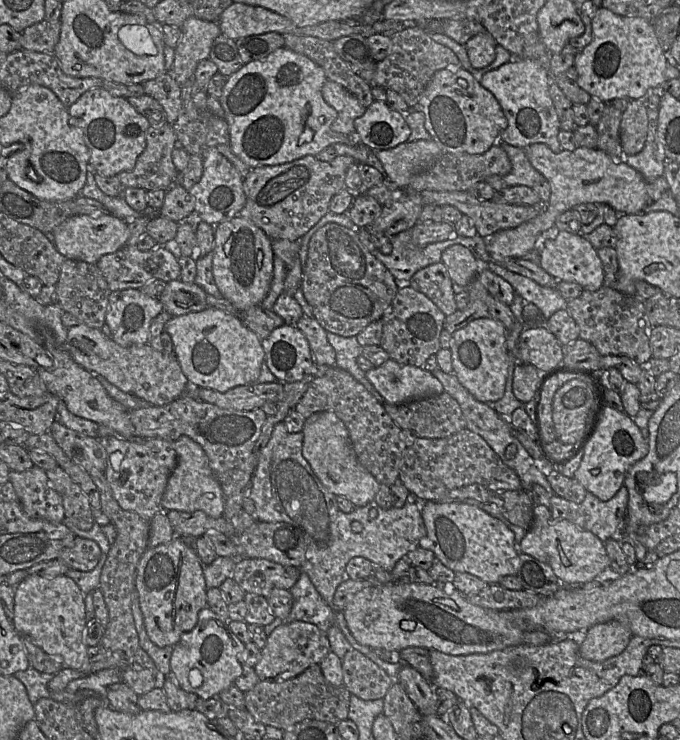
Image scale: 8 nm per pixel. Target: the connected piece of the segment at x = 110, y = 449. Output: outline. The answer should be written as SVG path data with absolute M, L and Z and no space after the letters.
M111 435L104 440L105 477L113 497L122 509L135 512L148 521L163 512L161 499L168 478L177 465L174 442L161 438L124 439L118 435Z

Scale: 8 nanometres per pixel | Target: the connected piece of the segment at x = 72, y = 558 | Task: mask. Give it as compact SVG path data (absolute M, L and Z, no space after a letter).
M76 537L74 542L62 551L58 559L69 569L89 572L97 566L100 556L101 550L95 541Z

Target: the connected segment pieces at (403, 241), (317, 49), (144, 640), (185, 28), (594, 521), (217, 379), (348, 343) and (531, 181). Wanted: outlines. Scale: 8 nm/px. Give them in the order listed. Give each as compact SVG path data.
M411 229L387 237L392 245L391 254L385 255L379 250L375 250L373 254L400 283L409 282L420 269L440 262L442 253L450 246L463 245L474 255L473 238L461 237L457 234L452 235L448 240L428 244L425 247L419 247L412 242Z
M282 35L284 47L317 63L324 70L327 80L343 86L355 95L364 107L367 108L375 101L371 92L372 86L354 73L350 66L337 54L333 41L308 35Z
M134 590L132 597L132 614L135 622L135 628L138 634L139 647L153 661L155 668L160 676L170 676L170 658L174 647L157 647L149 638L143 620L138 595Z
M195 16L186 19L179 27L181 37L174 48L174 63L170 73L179 86L193 76L198 63L209 58L211 46L221 34L217 22L201 20Z
M623 485L617 494L602 501L588 492L580 503L586 518L585 529L603 542L625 534L625 518L628 505L628 489Z
M207 307L202 311L171 317L165 324L165 330L172 339L174 355L190 386L226 392L237 386L258 383L265 352L255 332L237 316L214 307Z
M327 332L327 339L335 350L335 366L350 373L383 406L385 402L384 398L367 379L366 372L362 371L357 364L357 359L361 355L363 348L358 343L357 338L343 337L332 332Z
M499 143L507 153L512 165L511 171L503 177L507 187L522 185L533 188L546 181L545 177L531 165L525 149Z

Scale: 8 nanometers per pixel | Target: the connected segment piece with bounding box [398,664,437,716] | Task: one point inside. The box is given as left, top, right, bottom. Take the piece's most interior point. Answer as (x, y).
(422, 693)

